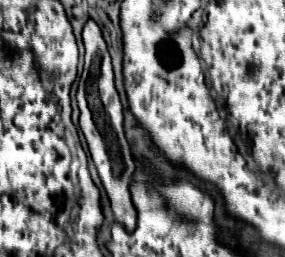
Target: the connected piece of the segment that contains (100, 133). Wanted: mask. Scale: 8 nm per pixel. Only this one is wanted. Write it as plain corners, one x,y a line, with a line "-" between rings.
88,19
82,29
82,41
86,47
84,55
84,71
80,75
80,85
76,93
78,109
80,109
80,129
86,137
92,161
98,169
98,175
102,179
102,185
110,197
110,205
114,211
116,223
120,223
128,233
136,229
136,207
132,203
130,185
134,179
136,163
130,153
130,145
124,137
122,129
122,103
114,87
114,73
110,63
110,53
106,49
106,41
102,37
102,31
94,19

